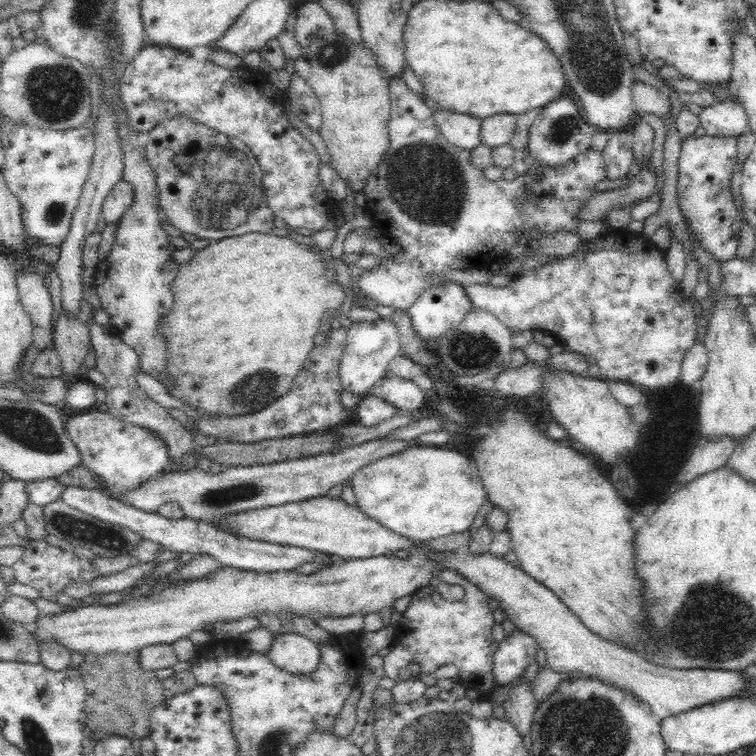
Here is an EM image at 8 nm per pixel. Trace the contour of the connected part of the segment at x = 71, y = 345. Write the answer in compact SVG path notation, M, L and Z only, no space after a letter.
M63 312L56 321L53 341L62 363L61 376L73 381L81 379L80 368L91 348L89 326L76 316L67 316L67 312Z

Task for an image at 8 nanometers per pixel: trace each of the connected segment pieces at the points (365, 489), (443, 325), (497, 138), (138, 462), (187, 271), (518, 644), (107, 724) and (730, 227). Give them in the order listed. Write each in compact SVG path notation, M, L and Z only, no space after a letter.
M417 444L396 454L378 458L362 466L352 475L350 484L355 493L357 506L366 516L389 528L395 534L416 543L468 531L477 513L488 502L476 463L468 457L468 454L456 450L444 450L432 445Z
M436 283L424 290L407 310L414 332L424 340L438 340L448 330L460 324L465 314L473 308L462 284Z
M494 114L481 122L481 143L500 147L510 143L517 132L517 115Z
M93 408L90 412L65 416L65 429L79 450L81 464L102 479L104 492L114 499L136 490L151 477L160 474L169 463L166 444L153 432L124 422L109 412Z
M249 232L241 235L232 235L228 238L221 238L217 241L208 242L200 249L195 250L194 256L188 262L180 264L179 274L170 284L172 295L174 295L174 306L172 310L158 322L158 333L164 334L164 341L168 345L168 358L166 358L166 373L168 373L168 384L164 386L171 396L176 396L188 406L195 409L218 414L220 417L233 417L249 415L263 408L266 408L277 398L284 396L290 388L294 378L300 372L306 361L310 361L311 350L314 348L314 336L320 331L322 318L331 314L342 306L346 300L346 294L342 286L336 281L334 259L328 250L325 251L328 257L322 257L320 253L305 248L304 245L295 242L288 236L277 236L274 234L262 234Z
M518 629L499 642L492 664L498 686L510 684L522 675L535 659L538 645L532 635Z
M139 650L124 654L118 651L104 654L86 654L84 662L77 667L82 675L82 681L86 685L86 728L90 729L92 737L96 740L108 738L112 734L125 736L126 738L145 737L150 732L150 717L152 709L165 701L163 684L152 670L145 670L139 661Z
M699 132L697 136L684 139L679 156L678 205L692 236L719 261L736 257L743 215L738 212L730 190L732 168L738 158L738 137L716 137Z

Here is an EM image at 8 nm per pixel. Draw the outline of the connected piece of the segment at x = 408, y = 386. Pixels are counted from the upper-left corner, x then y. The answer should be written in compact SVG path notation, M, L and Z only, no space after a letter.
M386 376L379 382L380 397L402 413L412 413L412 411L425 406L424 396L426 392L414 381L399 376Z

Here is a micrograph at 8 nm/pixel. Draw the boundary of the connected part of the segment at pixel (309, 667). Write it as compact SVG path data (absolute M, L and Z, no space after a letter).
M282 633L272 640L266 656L282 672L308 676L318 668L320 649L315 642L300 633Z

